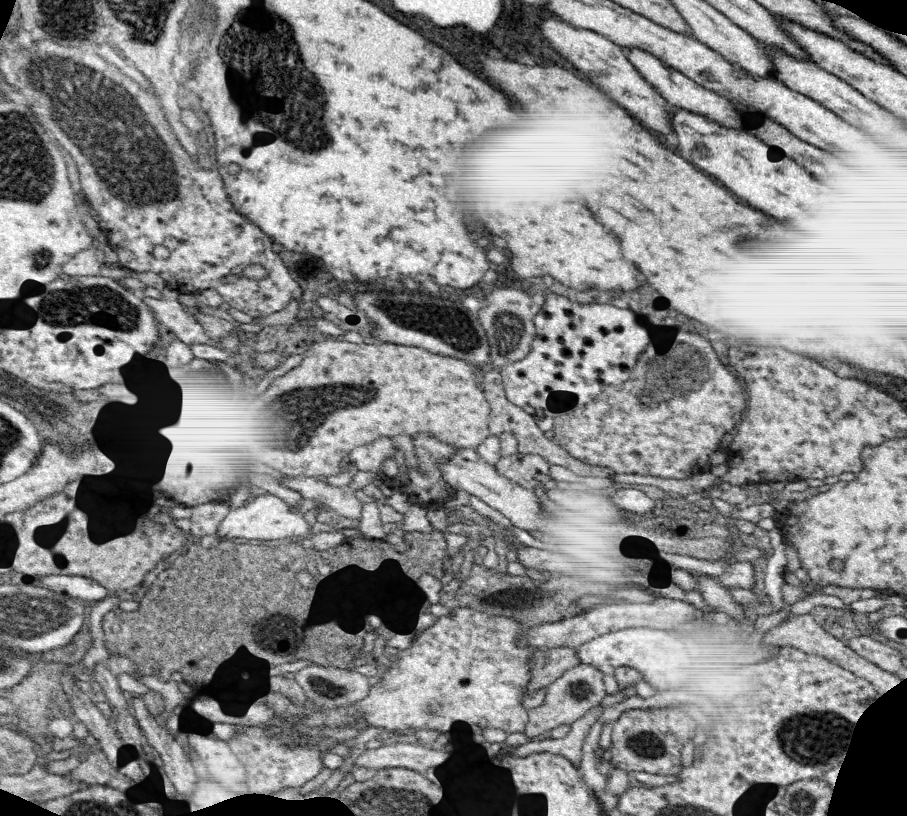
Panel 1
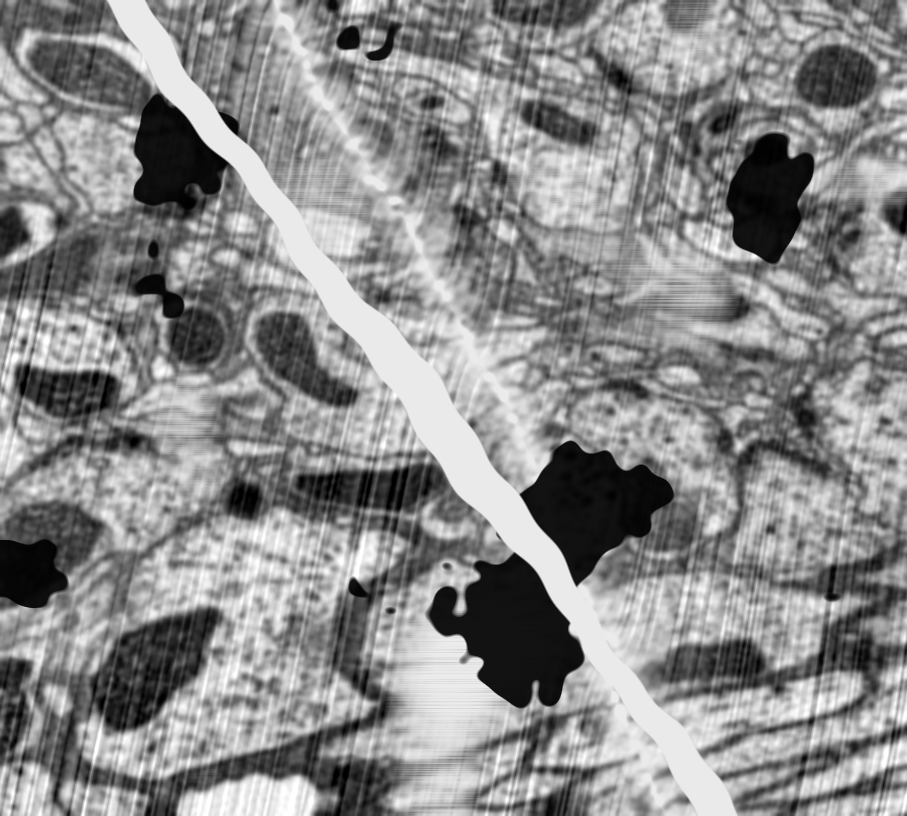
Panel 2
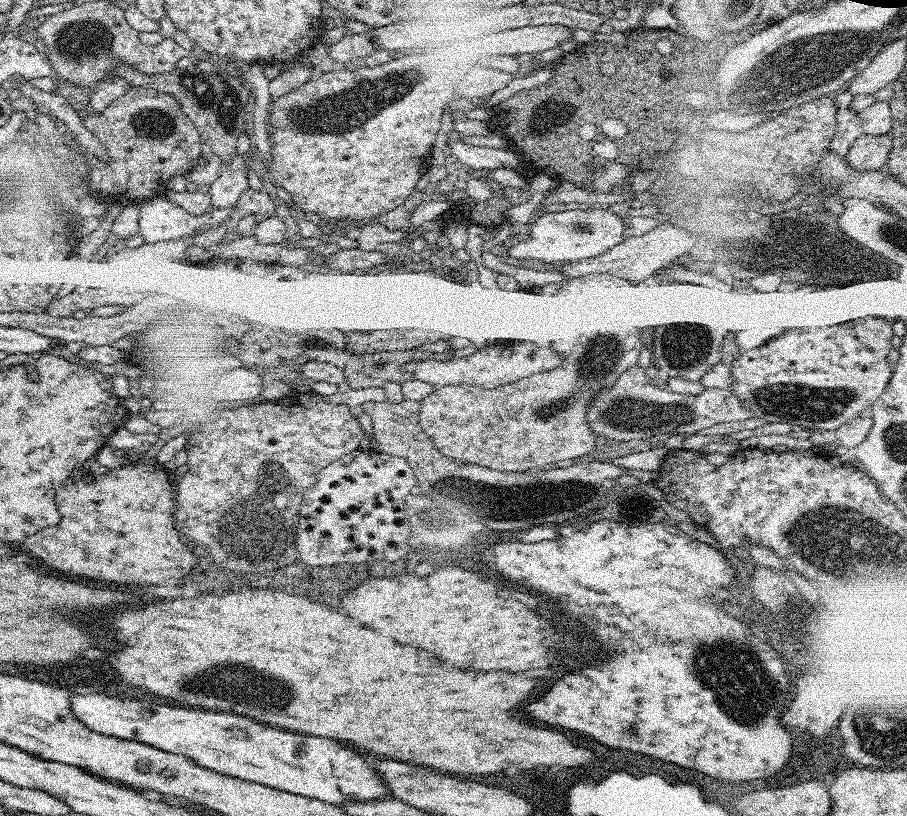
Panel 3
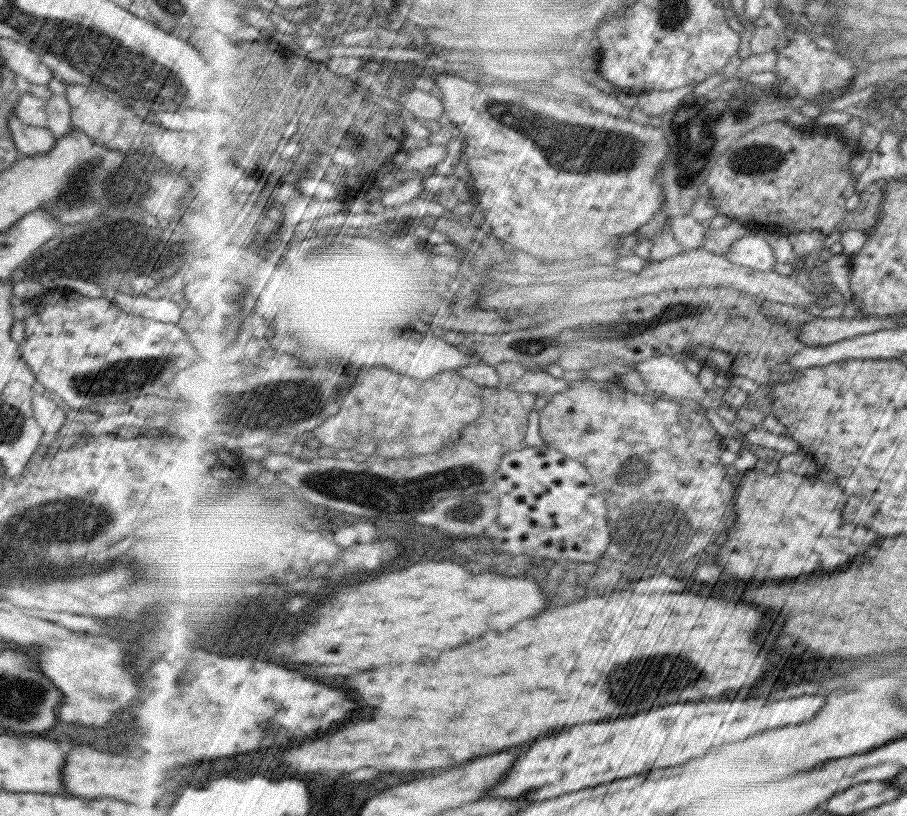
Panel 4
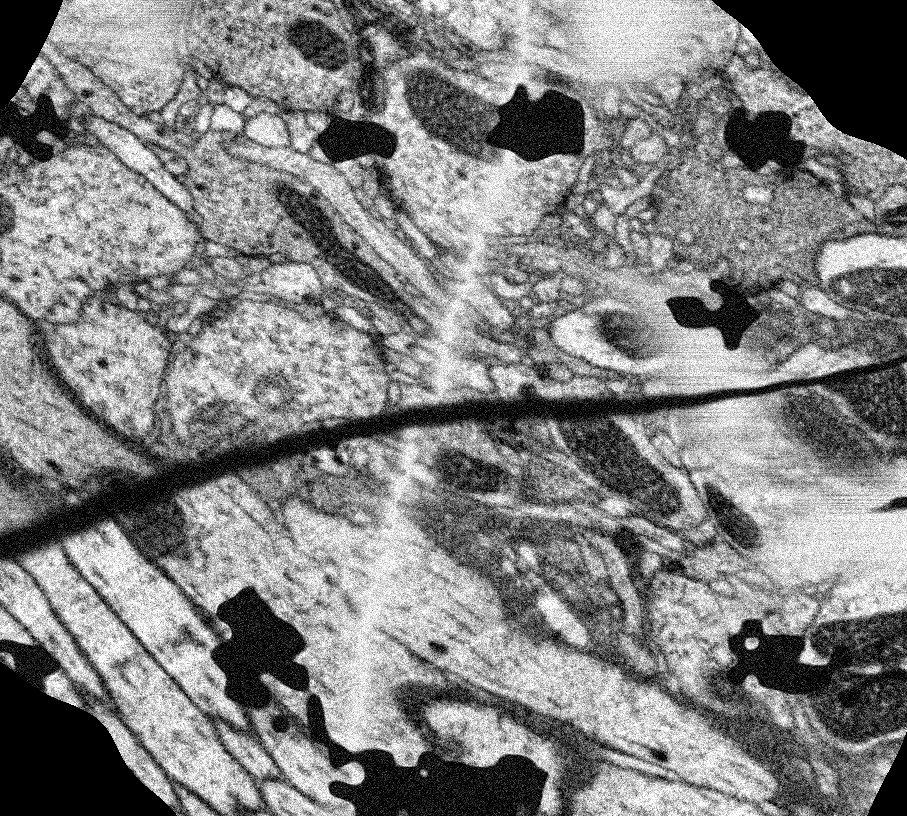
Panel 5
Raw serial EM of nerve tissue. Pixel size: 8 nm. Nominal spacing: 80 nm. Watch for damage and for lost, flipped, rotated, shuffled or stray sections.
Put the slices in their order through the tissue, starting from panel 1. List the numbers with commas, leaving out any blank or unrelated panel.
1, 2, 3, 4, 5

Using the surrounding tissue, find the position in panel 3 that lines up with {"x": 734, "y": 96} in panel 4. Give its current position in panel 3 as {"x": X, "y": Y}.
{"x": 173, "y": 57}

